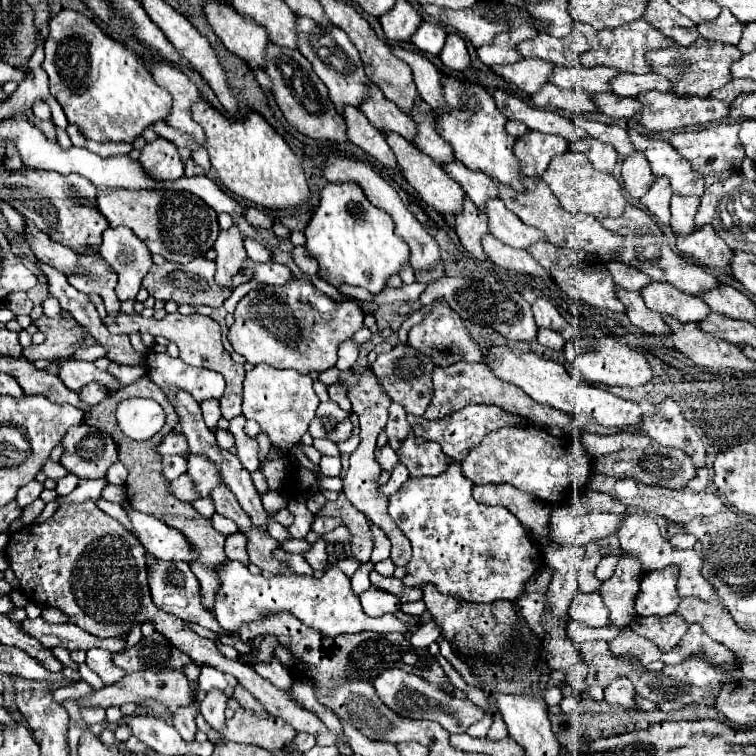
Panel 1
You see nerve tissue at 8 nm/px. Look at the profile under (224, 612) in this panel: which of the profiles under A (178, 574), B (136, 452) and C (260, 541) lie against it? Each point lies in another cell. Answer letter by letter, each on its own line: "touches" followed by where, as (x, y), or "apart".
A: touches (218, 623)
B: touches (220, 584)
C: touches (282, 574)

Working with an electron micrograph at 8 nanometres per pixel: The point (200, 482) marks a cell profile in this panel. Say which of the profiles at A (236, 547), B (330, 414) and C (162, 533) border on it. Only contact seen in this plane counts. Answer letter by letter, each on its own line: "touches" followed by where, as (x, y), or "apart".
A: apart
B: apart
C: apart

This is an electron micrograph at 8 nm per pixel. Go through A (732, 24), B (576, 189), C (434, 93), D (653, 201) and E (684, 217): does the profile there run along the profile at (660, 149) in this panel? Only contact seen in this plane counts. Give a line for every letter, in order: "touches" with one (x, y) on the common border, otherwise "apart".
A: apart
B: apart
C: apart
D: touches (668, 181)
E: touches (686, 195)

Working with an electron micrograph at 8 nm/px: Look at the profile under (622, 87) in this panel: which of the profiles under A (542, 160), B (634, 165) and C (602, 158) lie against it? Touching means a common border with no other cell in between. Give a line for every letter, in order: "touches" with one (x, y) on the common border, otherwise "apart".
A: apart
B: apart
C: apart

